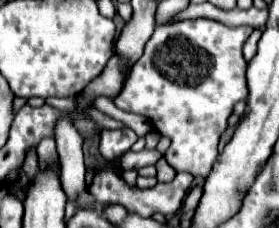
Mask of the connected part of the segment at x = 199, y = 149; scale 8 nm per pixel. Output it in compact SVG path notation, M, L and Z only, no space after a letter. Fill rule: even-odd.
M210 18L180 20L174 24L158 26L144 48L142 58L132 66L122 92L114 98L114 104L126 112L146 116L152 126L172 140L166 160L176 172L188 172L198 180L204 180L218 156L218 142L226 130L228 116L236 102L246 100L246 60L242 56L242 46L252 34L250 26L224 26L222 22Z

